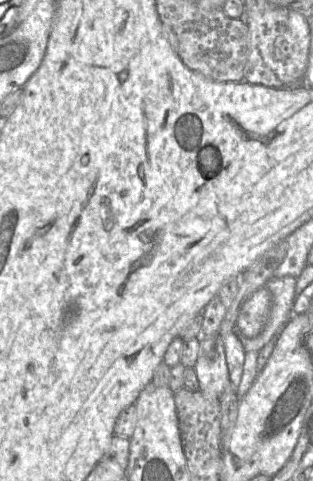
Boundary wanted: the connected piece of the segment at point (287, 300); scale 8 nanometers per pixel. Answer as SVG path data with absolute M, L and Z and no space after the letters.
M292 276L273 278L267 283L266 287L272 295L272 305L268 322L262 332L254 338L247 338L236 327L236 334L242 341L246 352L258 352L262 349L274 336L279 334L292 317L296 284L297 278Z

